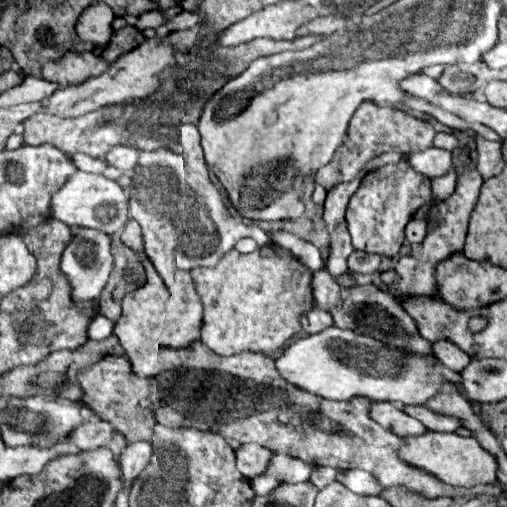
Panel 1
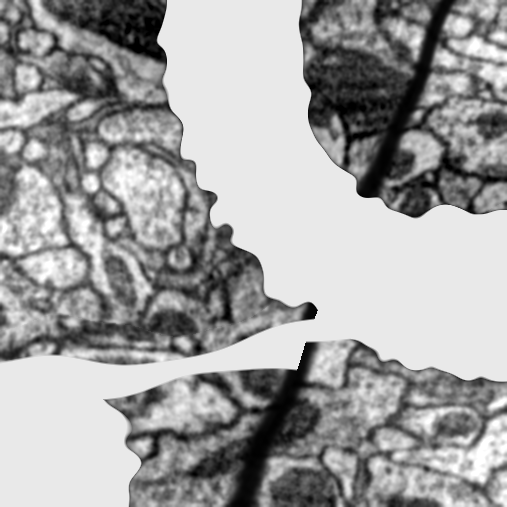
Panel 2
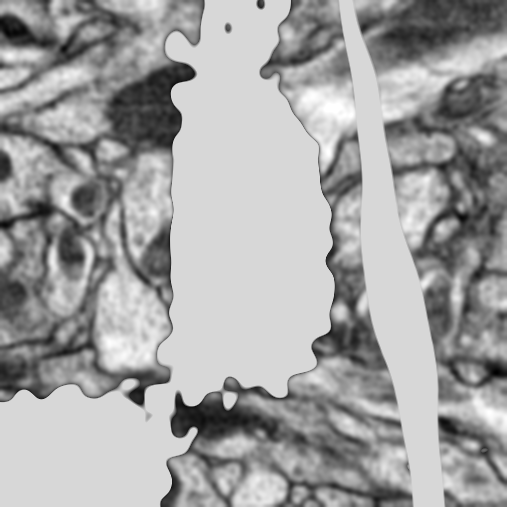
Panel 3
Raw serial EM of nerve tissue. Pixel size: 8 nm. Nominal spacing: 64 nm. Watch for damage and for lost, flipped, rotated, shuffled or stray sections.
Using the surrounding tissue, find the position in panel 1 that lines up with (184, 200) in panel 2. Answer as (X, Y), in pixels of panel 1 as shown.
(347, 210)

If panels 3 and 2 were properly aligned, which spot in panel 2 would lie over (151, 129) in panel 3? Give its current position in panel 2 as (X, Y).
(382, 115)

